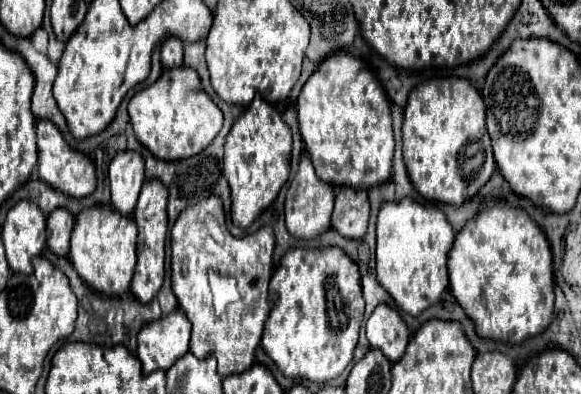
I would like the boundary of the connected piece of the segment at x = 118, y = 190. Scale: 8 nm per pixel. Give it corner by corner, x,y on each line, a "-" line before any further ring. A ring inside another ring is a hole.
117,152
109,164
111,204
121,214
129,216
137,204
143,174
143,158
139,152

